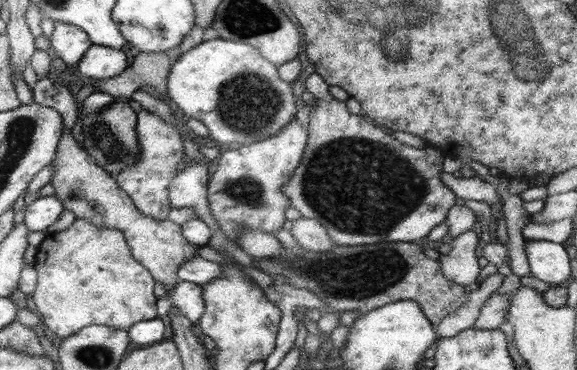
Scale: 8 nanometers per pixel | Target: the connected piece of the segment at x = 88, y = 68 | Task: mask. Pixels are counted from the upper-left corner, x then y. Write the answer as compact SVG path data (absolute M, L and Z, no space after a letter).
M92 44L75 67L85 77L94 80L109 79L125 71L127 55L125 50Z

